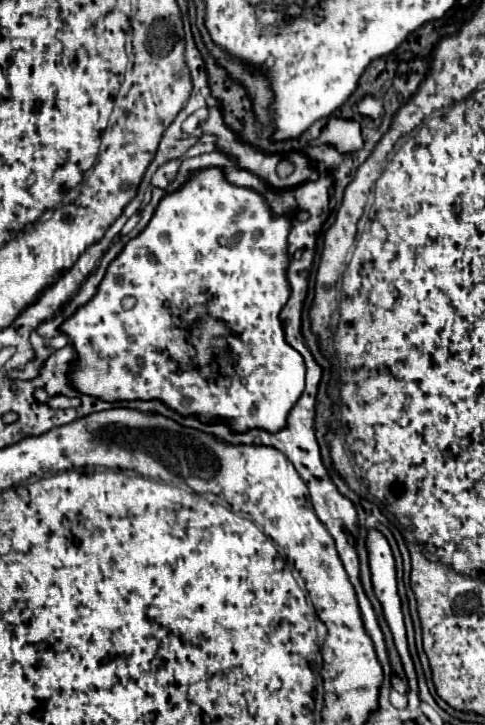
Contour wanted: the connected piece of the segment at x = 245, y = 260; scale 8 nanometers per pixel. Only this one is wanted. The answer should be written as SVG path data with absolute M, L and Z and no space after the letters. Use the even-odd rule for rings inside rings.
M213 167L213 171L197 171L197 175L189 175L189 183L185 183L185 187L181 187L181 191L173 191L173 195L165 195L165 199L161 199L161 203L157 205L149 225L137 237L133 237L123 247L123 251L111 261L103 281L97 287L97 293L91 297L91 301L81 305L75 311L75 315L71 315L61 325L61 333L69 339L69 343L77 351L77 357L73 359L71 369L69 369L69 381L73 383L73 389L77 389L83 395L93 395L95 399L105 399L109 403L113 403L113 401L135 401L135 399L141 399L141 401L161 399L161 403L165 403L167 407L173 407L173 411L177 411L179 415L201 415L201 419L205 419L205 423L213 423L213 419L225 419L225 423L229 423L229 427L233 427L233 431L251 431L251 429L263 429L263 431L269 431L269 433L281 431L281 427L285 427L285 423L287 423L289 411L293 409L293 403L297 403L297 399L303 395L305 369L307 369L303 357L299 355L299 351L295 351L291 345L287 345L285 329L283 329L283 323L279 319L281 307L285 307L285 303L289 299L287 269L289 269L291 259L289 259L289 251L287 251L287 237L289 237L289 215L273 215L271 207L267 205L267 201L261 193L257 193L249 187L237 187L237 185L229 183L225 179L225 173L221 171L221 167ZM203 289L209 289L209 293L213 295L213 299L209 301L211 315L217 317L217 319L227 321L227 325L241 335L241 339L239 337L227 337L231 351L237 355L235 365L227 365L227 361L217 357L221 369L231 375L229 381L219 377L215 383L209 383L209 381L203 381L195 371L175 373L175 365L183 363L183 351L189 345L187 345L185 333L181 329L171 329L171 313L169 313L167 303L173 303L173 305L183 307L183 309L193 307L195 303L207 303L207 295L205 295Z

